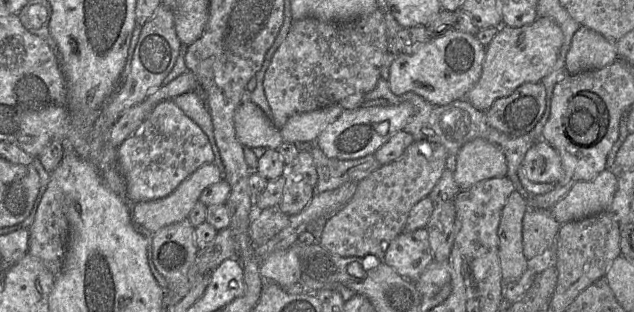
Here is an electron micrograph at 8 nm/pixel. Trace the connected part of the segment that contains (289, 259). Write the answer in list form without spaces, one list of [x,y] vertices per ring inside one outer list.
[[[289,247],[277,251],[260,264],[260,275],[265,281],[287,288],[301,278],[301,268],[296,253]]]

